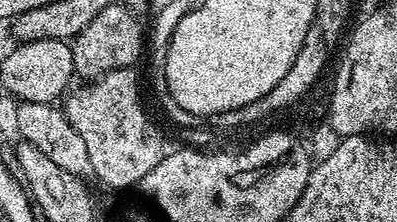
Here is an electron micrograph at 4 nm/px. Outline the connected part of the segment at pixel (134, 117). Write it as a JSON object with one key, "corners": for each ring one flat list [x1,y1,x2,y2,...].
{"corners":[[121,67,119,70,108,71,97,80,89,84,82,84,82,87,71,89,65,95,64,113,72,128,80,134,84,140,85,147,88,148,88,159,91,161,91,172,95,179,99,178,106,186,111,186,114,190,129,191,156,164,164,157,162,150,162,134,154,127,154,122,146,118,146,110,142,107,142,94,138,91,137,69,131,67]]}

